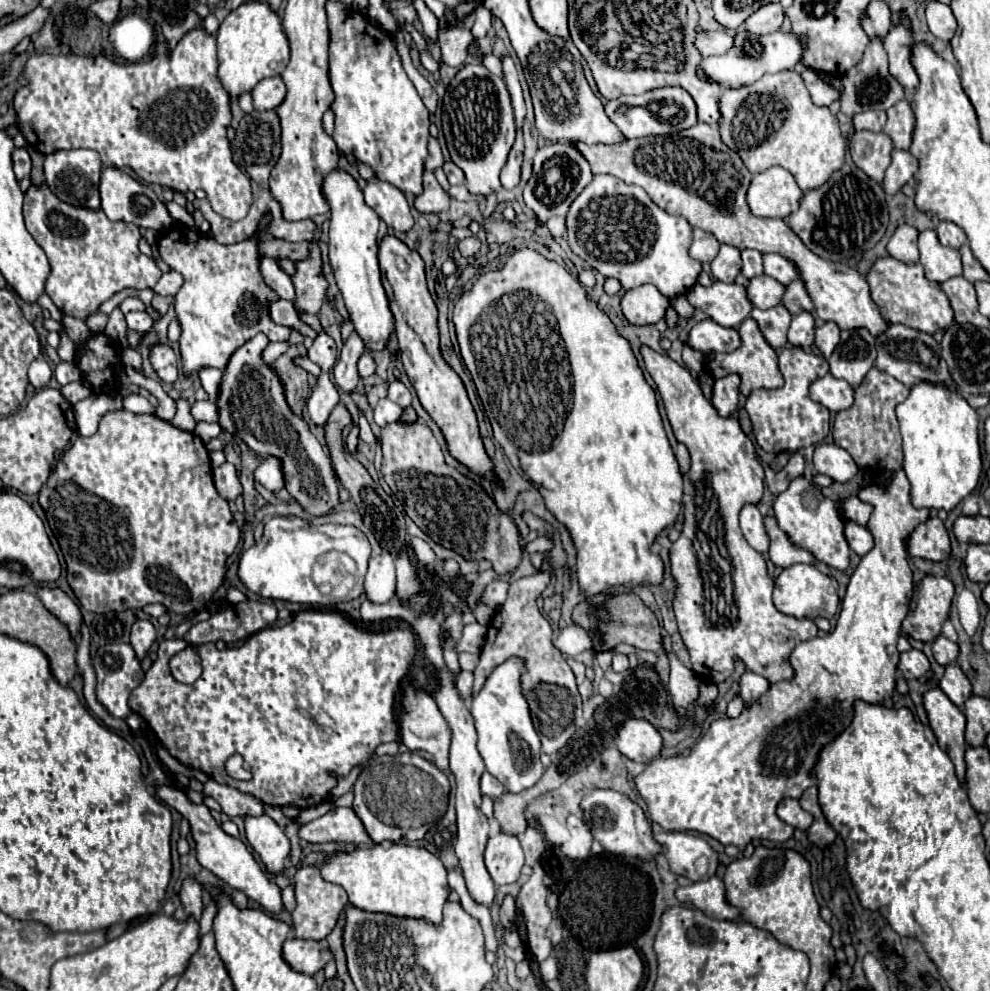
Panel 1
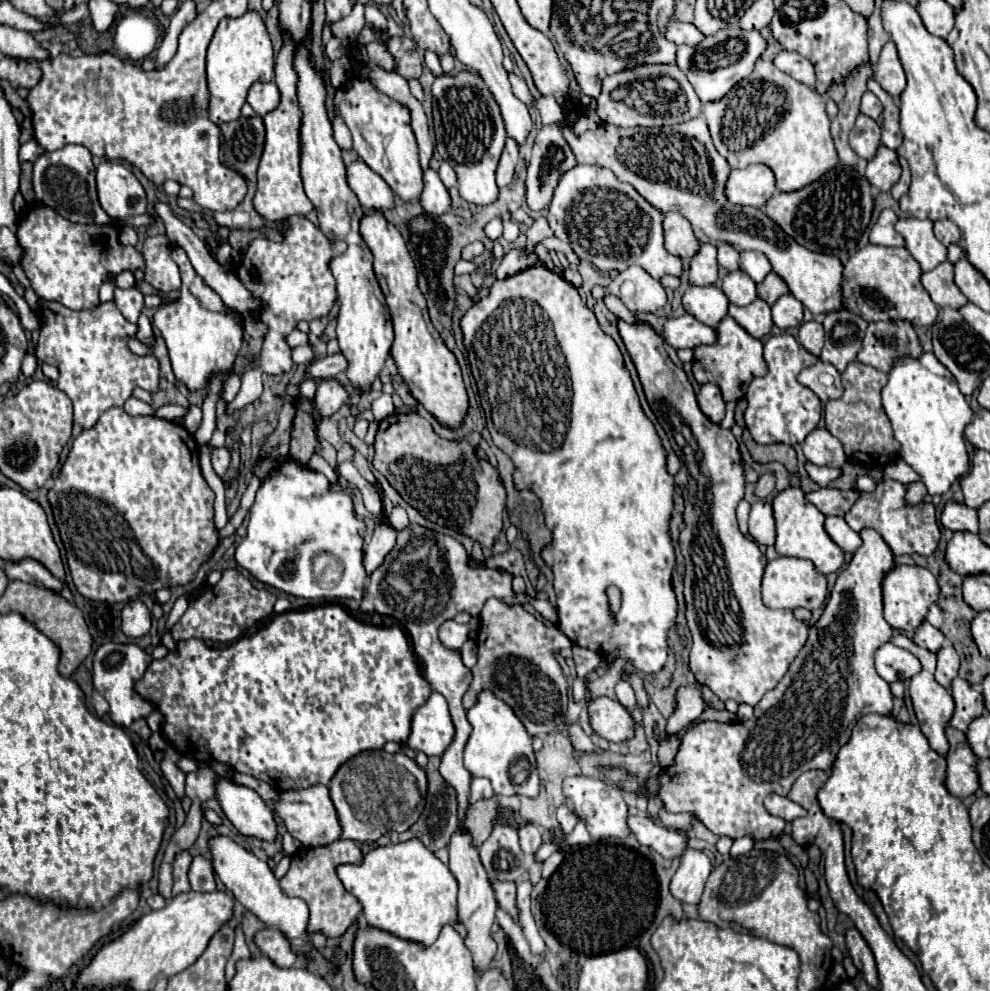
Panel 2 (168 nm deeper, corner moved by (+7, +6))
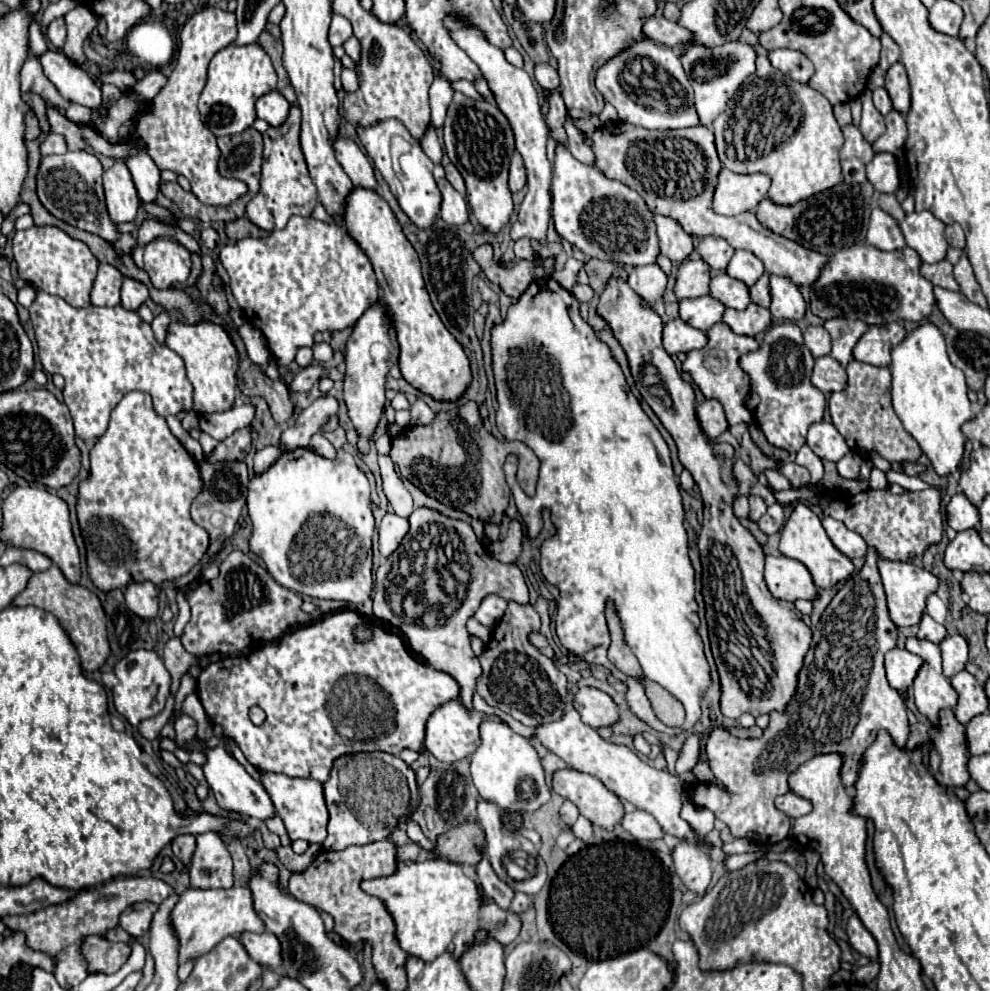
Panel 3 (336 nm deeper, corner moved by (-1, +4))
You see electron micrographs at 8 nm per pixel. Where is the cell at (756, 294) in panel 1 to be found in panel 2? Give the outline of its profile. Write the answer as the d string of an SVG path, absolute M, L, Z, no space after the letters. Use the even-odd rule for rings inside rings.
M732 271L722 279L722 291L734 305L750 305L756 299L756 283L740 271Z

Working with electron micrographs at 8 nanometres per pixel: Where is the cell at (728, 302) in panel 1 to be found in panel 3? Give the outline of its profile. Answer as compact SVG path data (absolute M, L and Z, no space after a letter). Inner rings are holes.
M712 295L680 301L680 317L700 331L708 331L712 325L722 321L724 309L726 307L718 299L712 299Z

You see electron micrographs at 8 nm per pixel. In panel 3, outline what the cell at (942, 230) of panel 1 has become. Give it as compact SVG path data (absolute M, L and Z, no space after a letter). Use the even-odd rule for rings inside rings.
M952 223L952 225L946 225L946 241L950 247L958 247L958 249L964 249L966 245L966 239L964 239L964 231L958 223Z

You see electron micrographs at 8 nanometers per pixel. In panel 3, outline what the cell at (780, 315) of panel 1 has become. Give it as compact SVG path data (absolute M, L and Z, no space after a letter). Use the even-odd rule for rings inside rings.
M750 303L744 311L738 309L726 309L722 321L730 325L730 329L738 335L758 335L768 331L772 325L772 313L764 307L756 307L756 303Z

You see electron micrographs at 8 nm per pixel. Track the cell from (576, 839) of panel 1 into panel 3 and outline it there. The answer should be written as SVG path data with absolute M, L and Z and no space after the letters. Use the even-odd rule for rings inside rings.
M564 801L564 805L560 807L560 817L562 817L562 821L568 825L568 827L572 827L574 823L576 823L576 819L578 819L578 809L576 809L576 805L572 803L572 801Z

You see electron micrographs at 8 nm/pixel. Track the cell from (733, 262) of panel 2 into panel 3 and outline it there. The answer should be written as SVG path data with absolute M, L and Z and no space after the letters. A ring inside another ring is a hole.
M704 237L700 239L700 245L698 245L700 257L714 271L724 271L724 267L728 267L728 259L732 259L732 251L734 249L720 237Z

